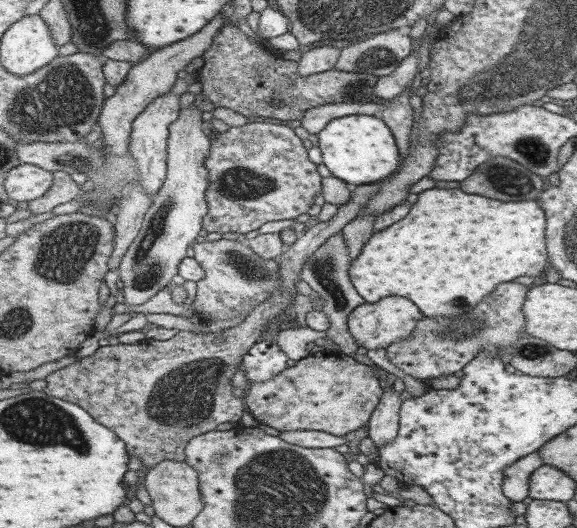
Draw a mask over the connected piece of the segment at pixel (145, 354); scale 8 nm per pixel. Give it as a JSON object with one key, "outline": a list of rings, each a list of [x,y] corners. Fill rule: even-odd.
{"outline":[[[383,181],[356,186],[352,191],[349,200],[338,206],[336,213],[325,222],[319,222],[300,234],[297,238],[285,247],[283,254],[274,260],[279,264],[279,276],[282,284],[279,285],[277,293],[271,294],[267,301],[263,301],[258,308],[250,312],[243,322],[221,330],[218,333],[192,333],[188,331],[168,334],[166,338],[149,340],[145,339],[137,344],[117,344],[105,345],[95,352],[94,355],[83,358],[73,365],[63,367],[53,374],[46,375],[46,393],[55,398],[71,401],[73,404],[82,405],[87,412],[90,412],[95,420],[107,426],[107,428],[123,436],[127,440],[129,450],[143,463],[143,468],[151,468],[163,460],[173,460],[181,462],[185,459],[186,444],[194,436],[213,431],[219,428],[219,424],[233,422],[238,424],[247,416],[246,401],[243,394],[235,389],[235,372],[239,372],[243,356],[259,340],[261,331],[264,330],[271,319],[280,317],[281,309],[288,304],[293,304],[293,297],[296,294],[295,282],[299,279],[300,270],[305,259],[325,242],[326,238],[335,235],[350,220],[360,214],[364,204],[380,188]],[[223,336],[223,340],[216,344],[214,338]]]}

